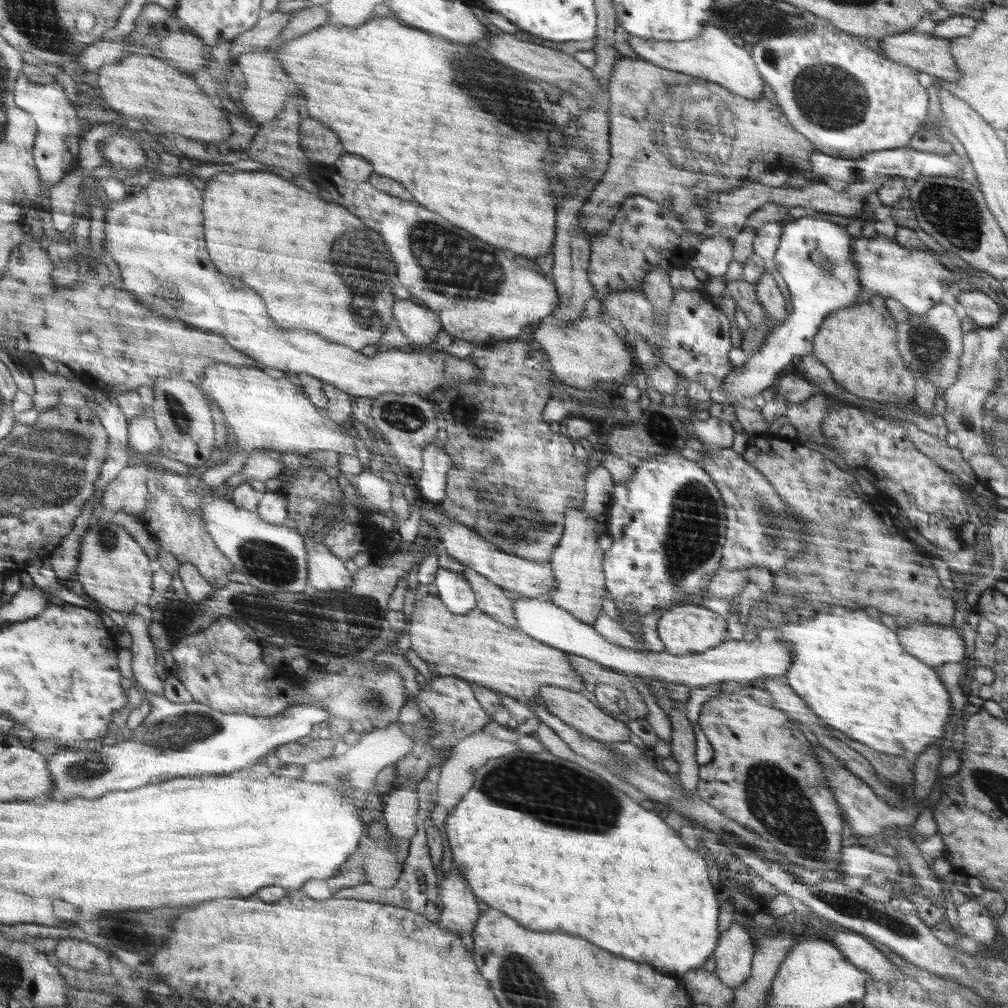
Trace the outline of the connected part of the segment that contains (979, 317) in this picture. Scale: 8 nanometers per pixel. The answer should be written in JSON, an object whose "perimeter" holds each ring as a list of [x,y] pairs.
{"perimeter":[[[986,289],[962,292],[956,296],[962,304],[966,316],[971,318],[976,327],[992,327],[1000,322],[1005,314],[1005,307]]]}

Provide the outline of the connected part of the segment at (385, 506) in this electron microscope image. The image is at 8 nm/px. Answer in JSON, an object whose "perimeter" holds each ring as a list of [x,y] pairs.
{"perimeter":[[[363,470],[355,477],[355,480],[354,488],[358,494],[365,496],[382,512],[391,510],[393,504],[392,487],[385,476]]]}

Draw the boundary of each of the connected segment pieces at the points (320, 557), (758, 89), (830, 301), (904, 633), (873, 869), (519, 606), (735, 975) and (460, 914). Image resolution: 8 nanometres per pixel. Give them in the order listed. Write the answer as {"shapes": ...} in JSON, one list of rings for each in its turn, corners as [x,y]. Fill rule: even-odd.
{"shapes":[[[[304,536],[308,554],[307,583],[310,590],[344,591],[353,584],[353,568],[335,556],[326,544]]],[[[713,23],[704,26],[698,39],[688,41],[666,43],[642,41],[628,32],[619,33],[619,31],[618,36],[621,41],[630,43],[632,49],[639,55],[638,59],[653,62],[670,71],[684,72],[686,75],[698,76],[698,79],[710,80],[729,89],[730,92],[754,100],[753,102],[759,102],[760,96],[764,94],[764,82],[756,70],[757,64],[754,64],[755,60],[752,60],[750,52],[744,50],[742,46],[736,46],[728,33]]],[[[806,216],[782,222],[782,236],[774,255],[774,262],[787,284],[792,313],[784,323],[774,325],[768,337],[761,341],[756,354],[749,356],[742,367],[737,367],[726,376],[720,392],[726,394],[732,404],[742,397],[760,400],[761,392],[778,382],[778,378],[782,376],[780,372],[793,367],[798,358],[813,354],[813,337],[817,336],[818,330],[832,312],[858,304],[860,277],[852,252],[853,240],[854,237],[848,231],[844,232],[840,226],[822,218]],[[812,250],[820,250],[832,262],[828,270],[818,268],[812,263],[809,255]]],[[[930,622],[900,625],[898,640],[906,652],[936,668],[966,657],[962,636],[950,626]]],[[[850,846],[842,848],[842,856],[840,856],[840,868],[838,874],[844,877],[858,876],[867,879],[870,875],[883,874],[888,880],[888,884],[898,881],[902,871],[898,868],[898,860],[882,856],[872,852],[870,848],[864,846]]],[[[522,597],[512,600],[514,616],[518,622],[518,629],[534,637],[534,640],[554,648],[562,649],[569,654],[585,657],[612,671],[631,676],[640,676],[643,679],[650,677],[662,679],[664,682],[684,684],[690,689],[705,687],[712,683],[725,683],[729,680],[750,684],[760,677],[779,677],[789,672],[794,663],[794,653],[781,641],[771,644],[754,641],[727,640],[724,644],[711,648],[708,651],[692,655],[677,656],[668,651],[654,652],[650,650],[635,651],[611,643],[602,638],[588,623],[578,620],[564,608],[541,598]]],[[[732,923],[721,933],[713,953],[716,962],[714,974],[731,989],[738,987],[750,976],[755,945],[746,926]]],[[[451,866],[446,877],[442,879],[442,896],[440,896],[443,906],[441,911],[442,928],[456,934],[469,932],[478,921],[480,908],[476,901],[476,895],[466,883],[462,869]]]]}

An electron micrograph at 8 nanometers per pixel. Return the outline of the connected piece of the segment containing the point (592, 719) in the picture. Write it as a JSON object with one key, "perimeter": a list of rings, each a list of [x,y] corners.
{"perimeter":[[[550,686],[540,688],[538,695],[544,700],[544,705],[542,705],[544,709],[548,709],[552,715],[562,719],[564,723],[587,734],[589,737],[598,739],[605,744],[611,744],[612,742],[628,742],[628,740],[631,740],[628,725],[620,720],[614,719],[612,716],[608,715],[608,712],[604,712],[600,709],[599,704],[588,695]]]}

